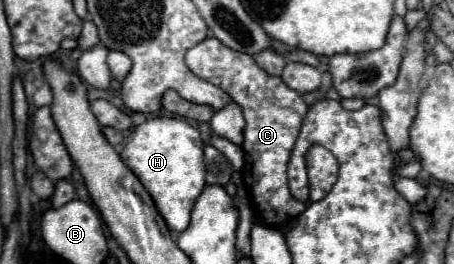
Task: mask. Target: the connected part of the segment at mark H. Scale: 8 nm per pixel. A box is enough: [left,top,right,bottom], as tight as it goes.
[120,118,206,232]

